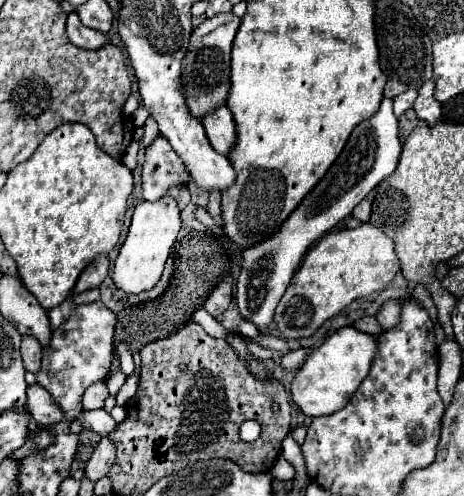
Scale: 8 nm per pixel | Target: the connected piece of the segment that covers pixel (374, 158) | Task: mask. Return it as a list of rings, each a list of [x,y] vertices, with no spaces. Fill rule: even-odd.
[[[383,98],[381,108],[367,120],[355,126],[343,152],[331,164],[327,174],[317,182],[317,186],[301,200],[301,204],[289,214],[289,218],[279,226],[277,232],[241,250],[241,276],[237,284],[237,306],[239,314],[253,322],[257,328],[265,328],[275,314],[275,306],[281,300],[289,280],[293,278],[297,266],[301,264],[305,252],[331,228],[335,228],[343,218],[347,218],[353,208],[387,176],[397,168],[401,154],[399,124],[393,114],[393,100]]]

